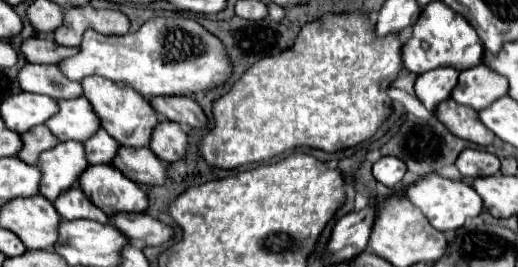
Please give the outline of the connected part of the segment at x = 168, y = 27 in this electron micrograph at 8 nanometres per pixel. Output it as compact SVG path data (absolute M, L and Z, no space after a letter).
M156 17L126 35L100 35L88 29L80 43L80 53L60 61L58 69L70 81L102 75L114 83L130 85L144 99L154 95L198 93L222 85L232 73L222 41L196 21L184 17Z

